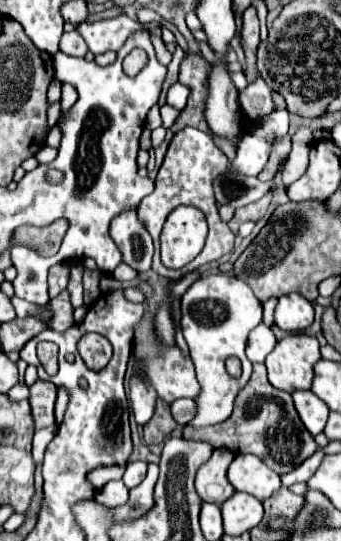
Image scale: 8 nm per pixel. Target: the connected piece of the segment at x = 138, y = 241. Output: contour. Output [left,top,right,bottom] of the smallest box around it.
[111,211,153,273]

